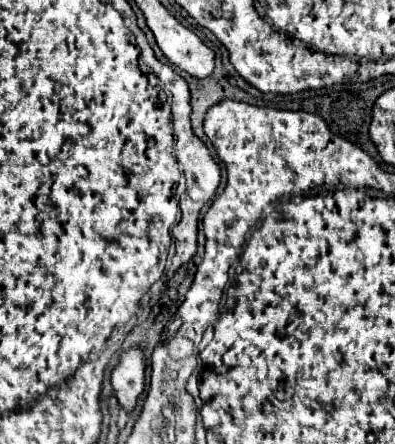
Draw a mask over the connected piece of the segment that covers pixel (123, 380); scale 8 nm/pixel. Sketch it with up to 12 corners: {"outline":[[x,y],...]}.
{"outline":[[140,348],[120,356],[112,386],[122,408],[130,410],[144,390]]}

